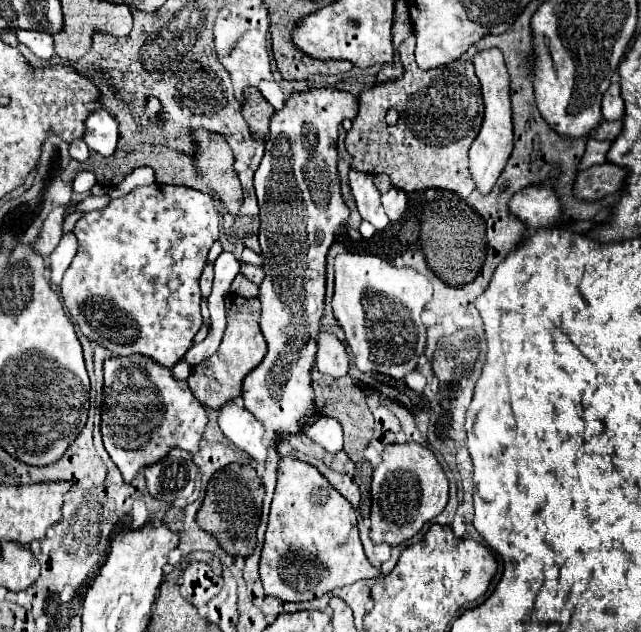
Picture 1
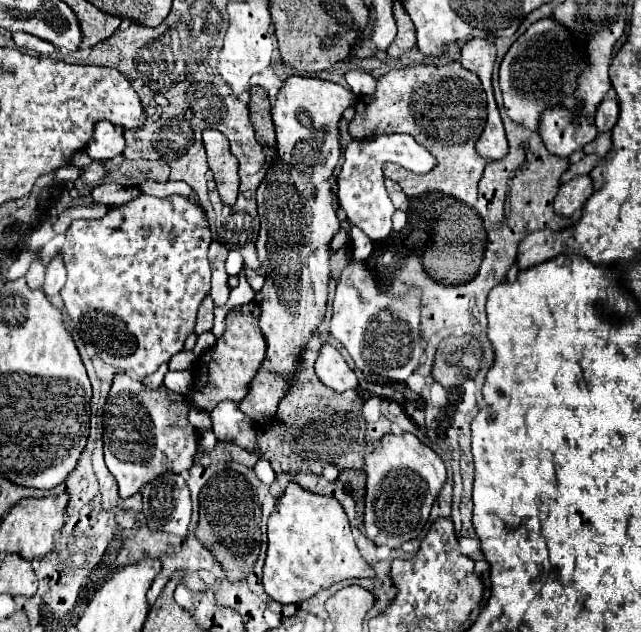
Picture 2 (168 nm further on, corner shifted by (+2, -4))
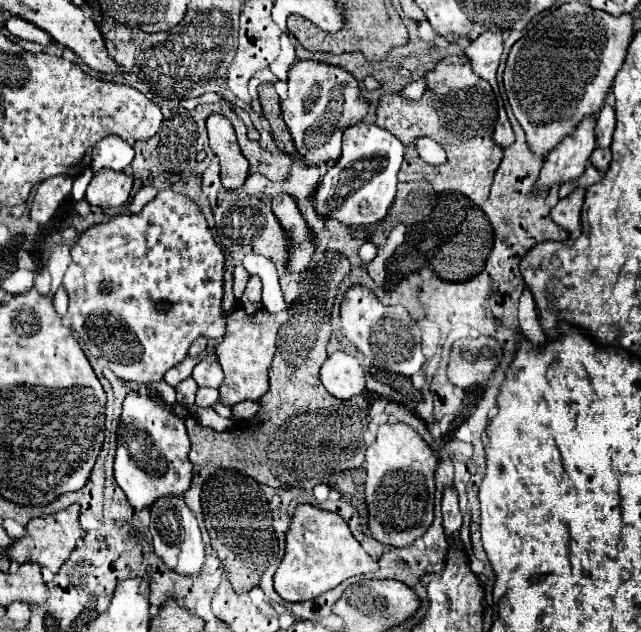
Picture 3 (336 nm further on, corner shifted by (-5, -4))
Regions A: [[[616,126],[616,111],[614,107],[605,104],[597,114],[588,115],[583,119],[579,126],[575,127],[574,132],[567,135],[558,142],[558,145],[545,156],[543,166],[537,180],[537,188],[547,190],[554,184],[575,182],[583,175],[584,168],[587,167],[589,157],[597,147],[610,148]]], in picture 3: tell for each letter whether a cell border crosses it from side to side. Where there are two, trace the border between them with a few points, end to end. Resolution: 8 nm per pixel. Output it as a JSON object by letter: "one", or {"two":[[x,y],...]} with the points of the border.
{"A":{"two":[[597,114],[594,129],[597,146]]}}

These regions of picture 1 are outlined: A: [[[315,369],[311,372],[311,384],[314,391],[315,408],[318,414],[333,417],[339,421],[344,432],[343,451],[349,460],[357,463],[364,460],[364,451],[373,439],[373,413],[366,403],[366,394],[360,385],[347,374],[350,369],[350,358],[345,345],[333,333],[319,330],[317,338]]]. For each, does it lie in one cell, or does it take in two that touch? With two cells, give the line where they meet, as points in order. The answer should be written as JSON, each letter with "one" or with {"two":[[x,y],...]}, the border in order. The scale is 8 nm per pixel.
{"A":{"two":[[315,369],[333,378],[348,374]]}}

